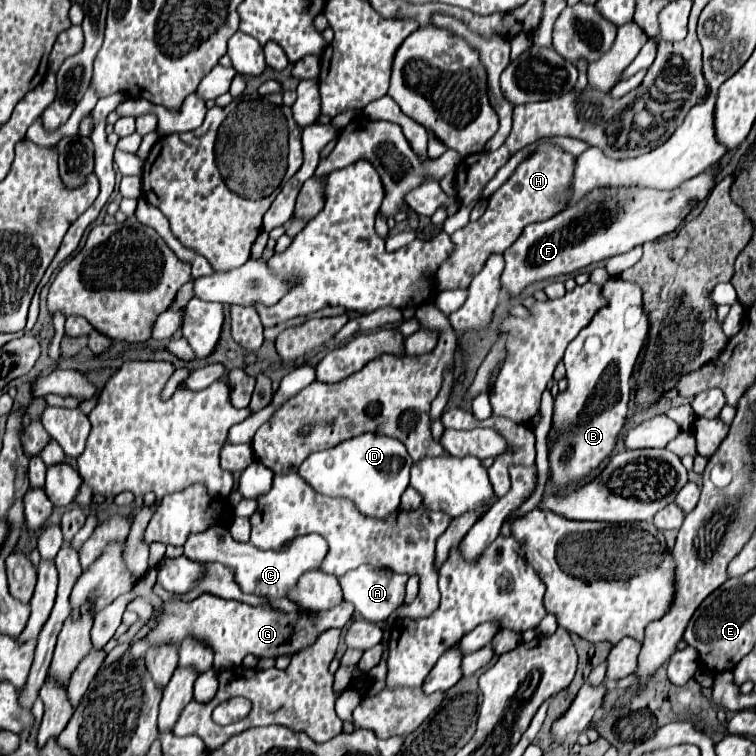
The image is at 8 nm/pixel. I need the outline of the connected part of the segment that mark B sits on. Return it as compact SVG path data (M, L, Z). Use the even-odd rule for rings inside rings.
M608 278L604 284L604 294L610 298L610 306L602 308L594 322L578 334L570 342L564 354L564 364L566 364L566 378L568 378L568 390L558 394L554 398L554 426L558 428L558 438L550 446L550 472L552 472L552 482L558 486L566 486L570 482L580 480L598 464L612 454L616 440L624 428L624 420L628 414L628 394L630 394L630 374L636 362L638 352L642 350L646 338L648 338L648 314L642 308L642 288L636 282L628 282L622 278Z

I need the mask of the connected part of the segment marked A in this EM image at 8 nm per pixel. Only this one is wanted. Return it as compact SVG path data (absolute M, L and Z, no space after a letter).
M360 566L348 574L344 574L340 580L342 596L346 602L354 604L356 612L368 620L368 622L382 622L388 620L388 616L404 604L404 588L408 578L400 574L390 574L390 570L378 570L376 566Z

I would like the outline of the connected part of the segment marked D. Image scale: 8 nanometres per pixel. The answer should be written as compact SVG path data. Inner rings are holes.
M366 432L334 448L310 454L298 468L298 474L320 494L350 498L356 502L362 514L384 518L386 514L398 510L400 496L408 488L410 466L412 458L402 442L398 442L396 438Z

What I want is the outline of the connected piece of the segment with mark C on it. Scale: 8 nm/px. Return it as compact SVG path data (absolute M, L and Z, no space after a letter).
M216 526L210 530L210 534L192 534L184 546L184 556L192 562L222 562L224 566L230 566L236 572L238 584L242 586L242 592L250 592L256 596L274 596L284 598L286 592L298 582L298 578L306 570L318 570L322 564L322 558L326 556L326 540L318 534L306 534L302 538L296 538L290 546L286 546L282 552L264 552L252 546L250 542L240 544L234 542L228 530L222 530L222 526Z

